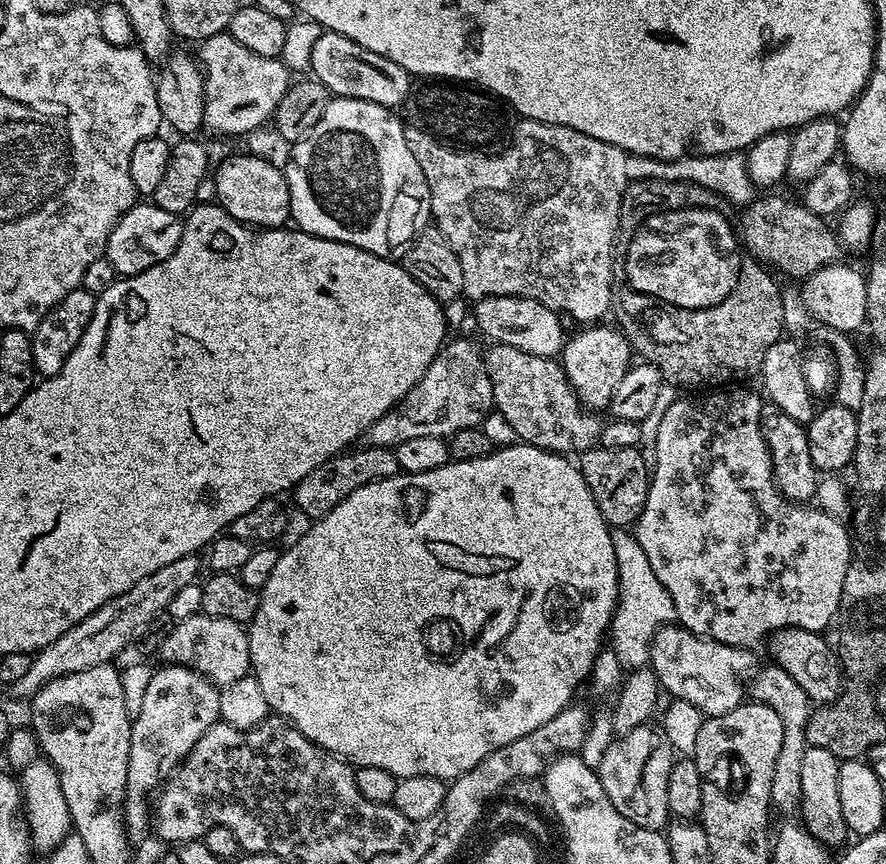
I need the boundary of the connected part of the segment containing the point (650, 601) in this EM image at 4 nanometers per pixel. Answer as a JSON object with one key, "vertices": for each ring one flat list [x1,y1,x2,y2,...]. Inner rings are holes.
{"vertices":[[615,529,612,534,615,565,618,566,619,594,616,609,609,624,608,646,623,669,645,667,651,659,651,644,658,629,677,621,673,599,654,575,654,570,638,545,635,535,627,529]]}

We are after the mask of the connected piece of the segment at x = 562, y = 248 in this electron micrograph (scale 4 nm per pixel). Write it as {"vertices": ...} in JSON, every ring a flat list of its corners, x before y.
{"vertices":[[521,119,515,125,512,143,499,154,457,150,417,128,405,127,404,133,406,142,410,146,410,150,414,150,414,158,418,158,418,166,422,166,422,174,426,174,426,182,430,186,430,206,432,207,434,227,444,235,446,242,450,242,454,254,458,254,458,263,462,266,463,295,469,296,469,301,475,302,491,296,521,296,530,298,534,302,542,302,542,306,554,310,557,314,584,320,580,322,603,321,600,319,607,314,608,308,610,312,613,307,612,262,614,253,612,251,616,248,616,231,619,230,620,223,622,223,620,214,622,198,630,183,626,178,626,158,629,153,610,142,590,138,590,134,582,134,570,126,543,124,537,120,526,119]]}

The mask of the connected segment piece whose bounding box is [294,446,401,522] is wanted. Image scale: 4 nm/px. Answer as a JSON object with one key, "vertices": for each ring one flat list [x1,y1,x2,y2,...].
{"vertices":[[363,447,345,451,339,456,333,456,332,459,322,462,322,466,310,470,310,474,306,474,306,478,302,478,302,482,296,484,294,489,296,504,300,507,302,515,309,516,309,521,315,522,330,514,330,510,334,510,334,506,342,502,342,498,354,494,358,486,366,486,370,482,382,482,391,476,401,475,398,458,393,449]]}

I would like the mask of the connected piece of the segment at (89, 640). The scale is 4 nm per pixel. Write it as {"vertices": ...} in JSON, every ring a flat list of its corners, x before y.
{"vertices":[[199,555,178,558,174,562,162,566,162,570,154,570,154,574,142,578,142,582,134,582,126,594,118,594,118,598,110,598,94,614,82,618,78,626,70,626,62,638,54,638,50,646,41,648,32,656,30,670,21,680,10,686,10,692,18,698,31,698,39,688,46,686,54,678,62,678,70,674,78,674,82,670,90,670,90,666,111,664,123,653,124,647,136,637,154,618,165,615,170,606,170,598,178,594,186,586,197,583,196,571,202,568]]}

